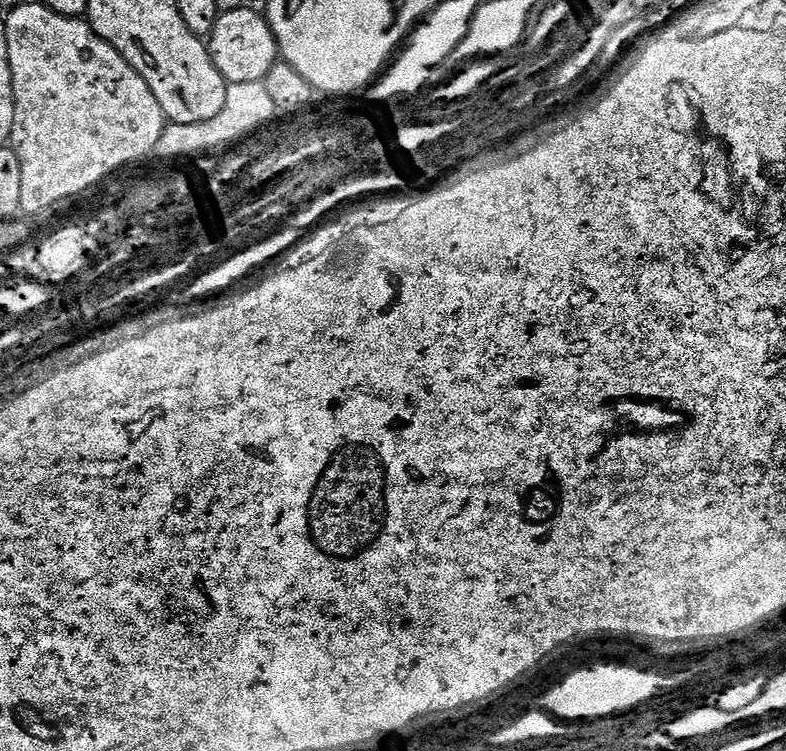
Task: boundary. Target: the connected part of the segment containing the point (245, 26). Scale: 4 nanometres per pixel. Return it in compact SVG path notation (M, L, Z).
M251 6L221 12L206 43L214 66L218 66L229 85L264 82L278 61L276 36L272 32L272 27L268 25L267 19L261 13L259 16Z

